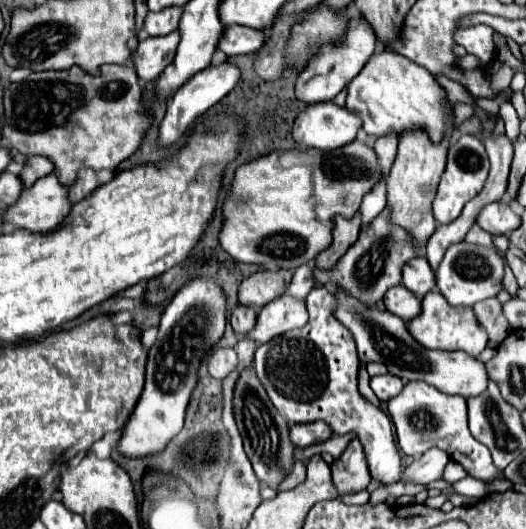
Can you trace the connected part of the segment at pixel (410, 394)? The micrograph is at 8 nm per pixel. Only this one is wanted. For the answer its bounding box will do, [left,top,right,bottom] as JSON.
[388,381,502,481]

